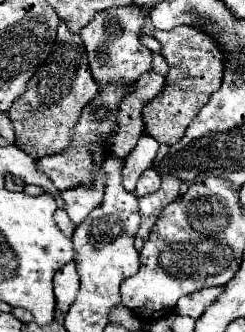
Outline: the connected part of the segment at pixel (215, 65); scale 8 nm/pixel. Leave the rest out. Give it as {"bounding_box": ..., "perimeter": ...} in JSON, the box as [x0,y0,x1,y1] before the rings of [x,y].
{"bounding_box":[143,25,225,145],"perimeter":[[[179,25],[171,31],[153,31],[153,37],[163,45],[161,55],[169,63],[169,75],[163,91],[143,107],[143,121],[145,131],[151,137],[155,137],[159,143],[173,145],[185,135],[187,125],[193,121],[199,109],[203,109],[209,97],[221,87],[225,55],[221,45],[209,33],[189,25]]]}

